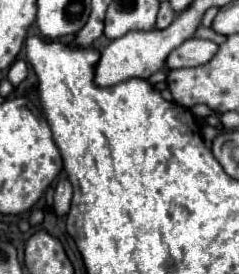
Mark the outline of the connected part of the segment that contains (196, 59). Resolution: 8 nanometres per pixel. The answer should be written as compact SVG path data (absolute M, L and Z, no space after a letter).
M189 39L177 49L173 49L165 61L167 69L181 69L181 67L197 67L207 63L217 53L217 45L207 39Z

